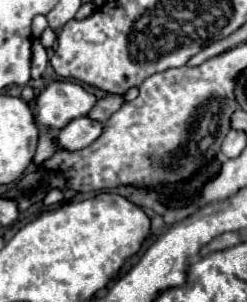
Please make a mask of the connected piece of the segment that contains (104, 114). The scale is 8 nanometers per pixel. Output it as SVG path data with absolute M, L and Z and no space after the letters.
M108 93L106 97L102 97L98 103L96 103L96 107L88 113L88 117L90 119L110 119L110 115L114 115L120 107L122 107L122 103L124 103L124 95L112 95L112 93Z

